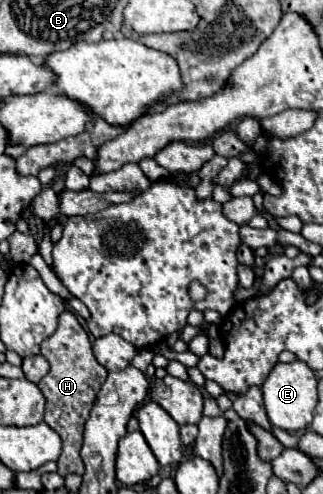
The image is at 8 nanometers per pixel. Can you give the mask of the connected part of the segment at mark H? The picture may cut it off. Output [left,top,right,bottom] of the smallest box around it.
[39,311,107,477]

